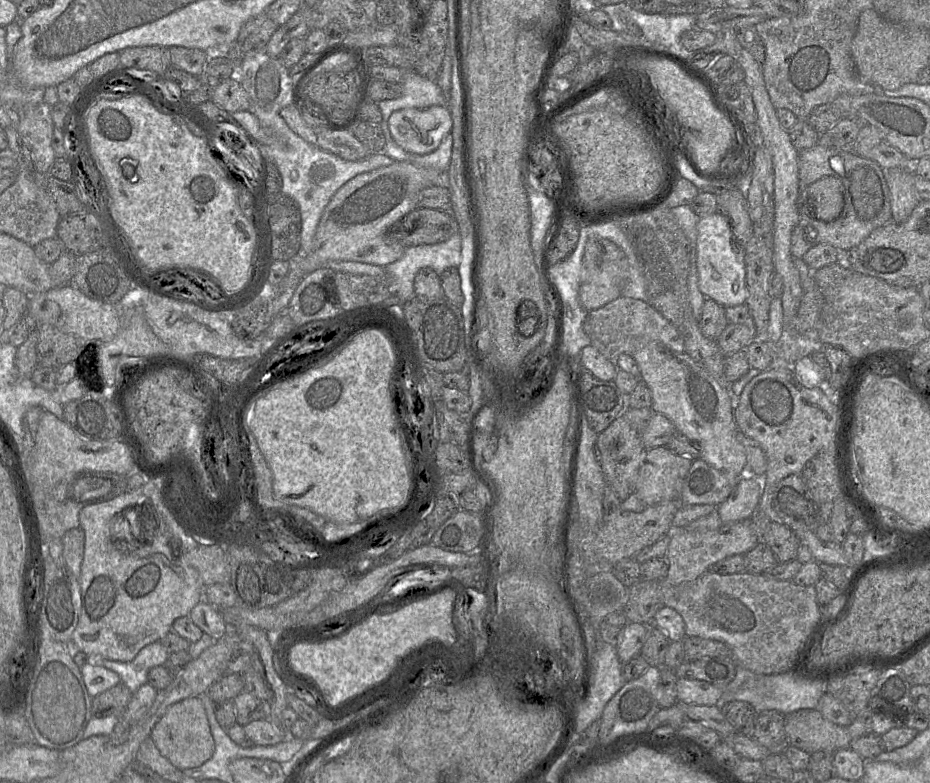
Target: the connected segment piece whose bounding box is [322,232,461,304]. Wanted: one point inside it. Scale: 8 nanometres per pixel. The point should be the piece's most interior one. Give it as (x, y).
(399, 276)

